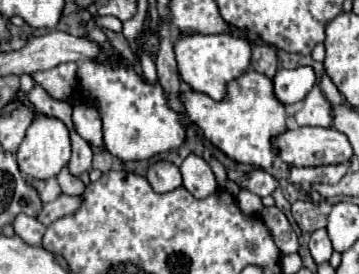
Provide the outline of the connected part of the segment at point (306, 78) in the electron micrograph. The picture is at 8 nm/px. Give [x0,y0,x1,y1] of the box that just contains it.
[273,67,317,105]

